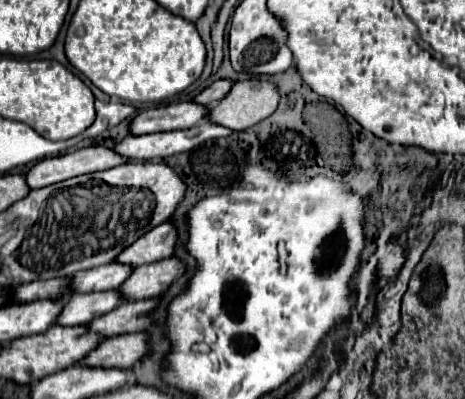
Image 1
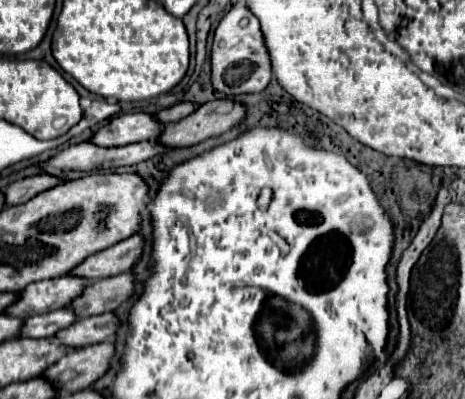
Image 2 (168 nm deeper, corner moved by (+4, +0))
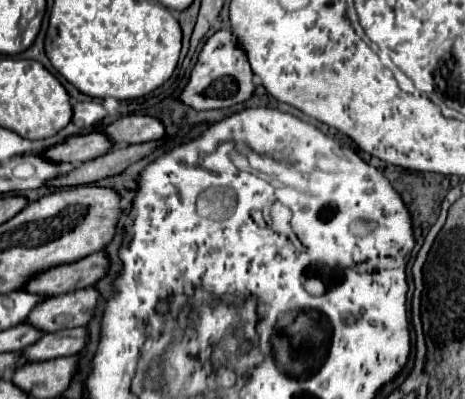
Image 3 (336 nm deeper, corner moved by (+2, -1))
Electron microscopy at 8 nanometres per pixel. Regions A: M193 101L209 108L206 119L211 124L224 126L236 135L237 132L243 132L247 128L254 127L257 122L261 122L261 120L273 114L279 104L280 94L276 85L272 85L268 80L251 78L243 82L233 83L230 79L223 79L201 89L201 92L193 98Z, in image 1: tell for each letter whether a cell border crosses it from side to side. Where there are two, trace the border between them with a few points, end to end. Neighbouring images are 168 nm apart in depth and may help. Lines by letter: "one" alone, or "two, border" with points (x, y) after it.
A: two, border (233, 83), (231, 88), (209, 109)

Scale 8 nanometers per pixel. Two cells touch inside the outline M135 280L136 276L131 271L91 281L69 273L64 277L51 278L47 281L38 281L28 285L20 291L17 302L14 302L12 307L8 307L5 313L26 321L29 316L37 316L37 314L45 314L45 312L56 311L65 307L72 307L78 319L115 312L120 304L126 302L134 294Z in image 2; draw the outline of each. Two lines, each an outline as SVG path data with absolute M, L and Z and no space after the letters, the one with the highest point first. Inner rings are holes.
M129 271L88 281L82 296L73 300L70 307L78 319L115 312L120 304L126 302L134 294L135 280L136 276Z
M73 273L47 281L34 282L20 291L17 302L14 302L12 307L8 307L5 313L26 321L29 316L70 307L73 300L82 296L87 284L86 278L75 276Z

